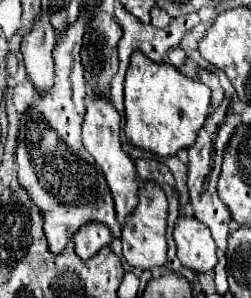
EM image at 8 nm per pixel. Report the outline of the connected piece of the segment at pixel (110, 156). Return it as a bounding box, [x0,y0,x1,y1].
[82,96,140,226]

